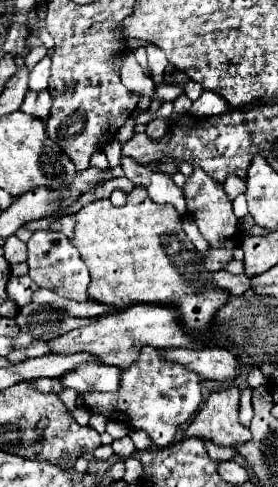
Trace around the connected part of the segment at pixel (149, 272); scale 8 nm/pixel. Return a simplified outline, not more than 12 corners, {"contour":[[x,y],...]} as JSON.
{"contour":[[144,187],[74,213],[90,299],[172,303],[196,337],[228,299]]}

